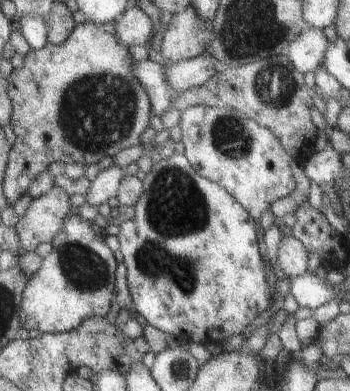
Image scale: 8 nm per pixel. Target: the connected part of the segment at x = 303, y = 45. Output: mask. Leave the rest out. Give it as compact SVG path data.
M310 28L287 48L285 56L291 58L297 70L301 72L316 71L323 67L331 41L327 38L323 28Z

